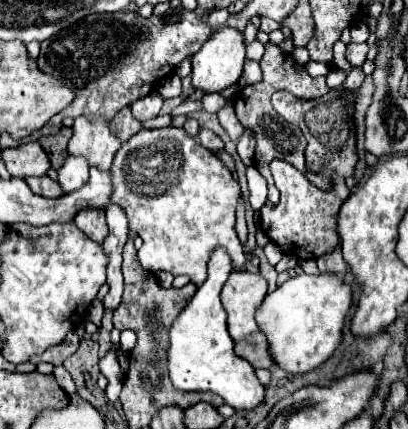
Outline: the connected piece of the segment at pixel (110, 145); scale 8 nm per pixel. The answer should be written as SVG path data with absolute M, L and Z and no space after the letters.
M77 117L73 125L73 137L69 139L69 155L85 157L91 167L101 171L109 171L113 157L121 141L109 131L109 123L105 119L87 121L85 117Z

